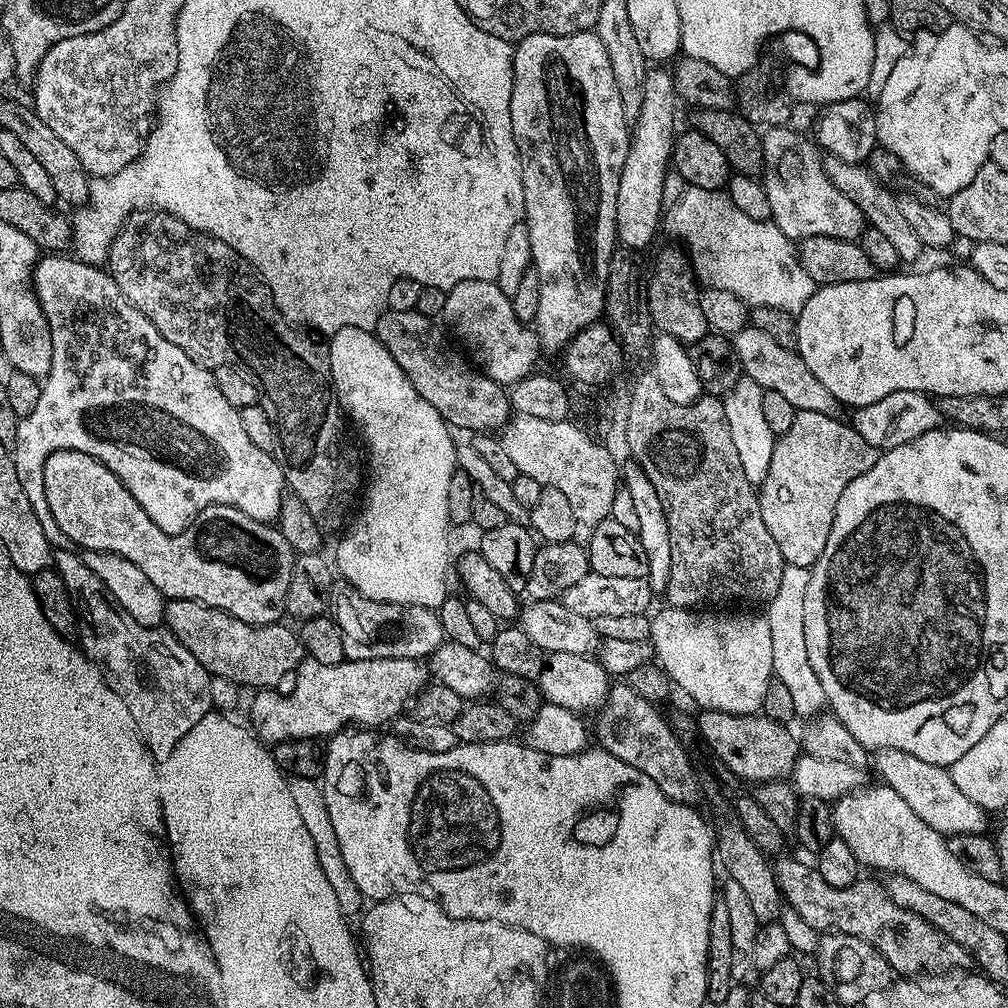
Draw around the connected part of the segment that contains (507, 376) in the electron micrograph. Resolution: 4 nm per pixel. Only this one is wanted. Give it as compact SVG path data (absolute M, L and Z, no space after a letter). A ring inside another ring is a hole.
M471 279L447 289L446 304L441 317L447 331L463 348L468 358L481 372L487 374L492 381L505 386L516 384L522 378L533 373L538 354L540 355L539 340L535 333L515 317L511 297L505 294L493 280Z

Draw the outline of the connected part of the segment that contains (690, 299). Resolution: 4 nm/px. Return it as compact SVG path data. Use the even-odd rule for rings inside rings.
M674 248L662 253L656 260L656 273L652 281L647 281L646 295L652 323L657 333L665 332L686 346L697 344L700 339L709 335L710 329L702 314L699 298L702 288L698 283L691 263L683 251Z

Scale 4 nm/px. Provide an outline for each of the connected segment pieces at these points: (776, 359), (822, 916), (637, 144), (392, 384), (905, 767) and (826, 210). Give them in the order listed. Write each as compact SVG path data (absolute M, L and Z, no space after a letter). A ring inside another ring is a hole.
M745 326L733 335L731 341L741 373L758 382L758 386L762 386L764 391L774 390L777 394L783 394L797 412L814 410L818 414L830 416L837 411L835 408L838 408L838 401L834 398L834 394L830 394L830 390L826 390L826 386L822 386L822 382L818 382L818 378L810 374L799 352L786 346L778 346L774 338L762 334L762 330L751 326Z
M781 855L774 864L781 897L815 932L841 932L870 942L886 958L893 973L904 978L919 977L919 972L948 972L970 964L967 950L942 934L942 930L930 926L926 918L898 906L898 902L889 898L887 887L881 881L879 884L876 880L861 878L850 886L830 886L809 861L807 864L788 855Z
M656 64L649 67L645 85L643 86L642 109L634 121L630 137L626 162L623 163L622 176L619 178L617 205L615 207L615 226L617 241L634 252L648 247L659 233L663 208L662 186L669 173L672 148L675 144L676 89L662 88L660 80L667 67ZM652 100L656 104L652 104Z
M346 326L342 330L331 333L327 346L335 399L338 401L339 407L347 415L349 412L352 415L353 422L360 427L360 432L364 435L364 444L368 447L368 456L366 452L366 468L367 471L368 468L372 471L369 476L367 473L366 495L363 497L362 507L355 513L354 519L351 521L351 524L353 523L352 529L350 529L350 524L347 531L339 537L341 540L340 545L336 548L336 560L334 556L335 571L339 575L340 572L344 575L341 576L343 583L354 586L354 590L358 590L371 600L381 600L391 604L426 606L427 608L438 610L442 606L444 599L450 595L450 588L448 588L448 528L450 529L450 521L448 519L448 511L446 510L446 493L450 487L450 478L458 470L456 466L457 441L455 439L452 440L452 435L454 435L453 429L441 418L438 410L434 410L434 406L430 406L430 402L426 402L426 398L422 398L422 394L418 394L418 390L414 390L414 386L410 386L410 378L406 378L406 374L402 374L402 366L398 366L398 362L394 362L394 358L390 358L390 350L386 350L386 346L382 346L380 339L369 329Z
M893 748L879 749L875 753L874 764L875 760L876 772L880 775L877 777L883 784L890 790L894 790L894 794L899 794L906 801L906 806L910 806L910 810L914 810L914 814L918 814L918 818L922 818L922 822L926 822L926 826L938 830L941 836L947 838L958 834L978 834L989 831L989 813L985 812L982 806L978 806L978 802L966 798L966 794L962 794L962 790L958 790L958 786L954 786L952 773L945 765L922 762L922 758L914 758L914 754L906 754L906 750L894 750Z
M792 126L768 128L761 142L762 183L766 198L770 198L771 223L786 234L786 238L799 242L815 236L829 236L859 241L866 229L862 210L830 182L824 169L824 156L811 135L803 136Z

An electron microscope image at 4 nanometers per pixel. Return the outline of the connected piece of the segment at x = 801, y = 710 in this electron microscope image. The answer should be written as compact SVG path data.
M785 564L782 586L778 586L778 594L774 594L774 598L766 605L770 622L770 647L774 650L772 670L775 679L780 680L786 690L790 690L794 710L800 718L819 716L826 708L822 682L818 682L818 674L814 674L814 666L810 666L810 654L806 654L806 586L810 586L809 569Z

